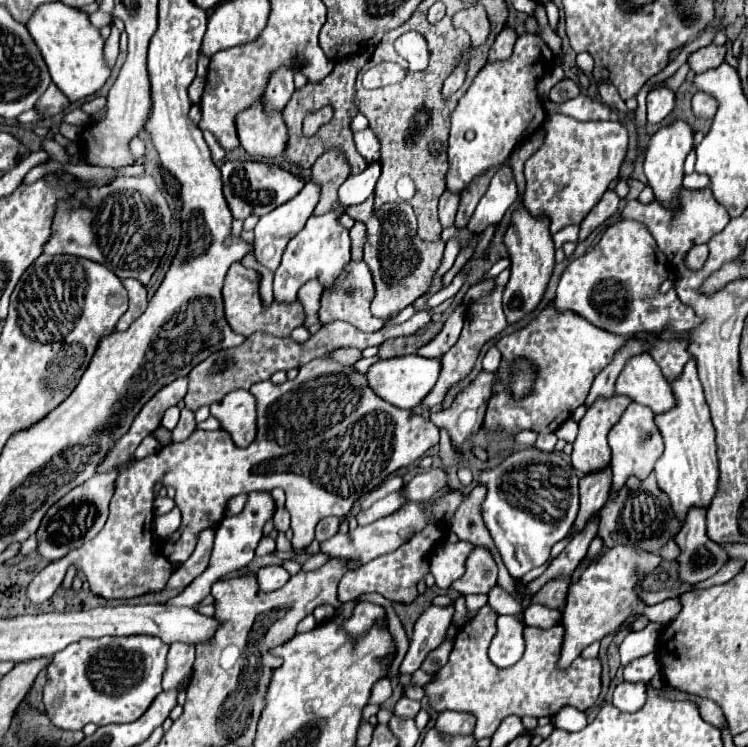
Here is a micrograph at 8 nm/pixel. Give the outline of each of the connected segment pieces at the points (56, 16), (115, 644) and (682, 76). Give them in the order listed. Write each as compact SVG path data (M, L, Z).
M61 1L41 5L29 19L27 29L49 67L53 83L65 93L71 103L97 93L111 77L111 65L103 55L105 39L101 37L99 29L89 23L89 17L79 9L69 7Z
M131 635L131 637L99 637L99 639L81 639L79 643L71 643L71 647L67 647L65 651L59 651L53 661L47 667L47 685L43 687L43 703L45 703L45 711L47 717L51 719L51 723L59 729L71 729L71 731L79 731L83 729L83 725L87 723L95 723L95 725L111 725L111 723L131 723L135 719L139 719L149 705L153 703L153 699L163 691L161 689L161 679L163 673L167 669L167 651L169 645L163 643L161 639L155 639L151 635Z
M685 63L678 69L678 71L673 76L664 81L663 83L664 87L667 87L671 90L677 90L685 81L689 71L690 67L688 66L687 63Z

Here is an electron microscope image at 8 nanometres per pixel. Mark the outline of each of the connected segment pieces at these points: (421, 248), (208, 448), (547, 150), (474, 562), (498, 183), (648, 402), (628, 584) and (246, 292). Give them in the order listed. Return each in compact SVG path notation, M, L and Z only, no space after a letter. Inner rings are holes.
M373 195L351 213L351 219L365 223L367 241L363 245L363 261L369 265L375 279L375 299L371 311L375 317L389 317L407 305L411 305L421 295L427 295L433 277L443 259L445 243L439 239L435 243L423 241L417 235L417 219L413 207L405 201L385 203L383 207L373 207Z
M327 353L323 357L313 359L311 363L303 365L299 369L299 375L293 381L285 381L281 385L275 385L271 381L261 381L261 383L251 385L249 391L257 397L257 403L255 403L255 397L245 389L231 391L221 401L213 403L210 406L211 415L215 419L219 419L223 431L221 429L214 431L199 431L197 429L191 433L191 437L187 441L167 445L157 455L149 455L147 459L131 463L133 451L137 449L139 441L143 441L145 435L152 433L161 424L163 414L169 407L177 405L185 397L185 389L187 389L187 377L175 379L171 385L163 387L139 411L139 415L135 417L127 435L123 435L115 443L113 451L107 455L103 465L99 465L99 473L109 471L117 465L123 469L123 471L119 471L119 477L117 477L117 487L115 487L115 495L111 499L109 519L95 539L91 539L83 547L71 551L63 559L53 561L51 565L47 565L43 571L39 571L35 575L35 579L31 581L31 585L27 589L27 595L33 603L43 603L57 591L57 587L61 585L65 571L71 563L75 563L77 569L85 575L85 579L91 585L91 593L97 597L103 597L103 599L131 599L131 597L139 597L145 593L163 591L165 585L167 585L167 589L187 587L209 565L215 531L207 529L207 527L217 527L223 521L227 501L239 493L251 493L251 491L271 493L275 487L281 487L287 497L285 509L291 515L291 529L293 529L291 543L297 549L305 549L313 541L315 525L321 519L325 519L329 515L337 515L337 517L347 515L351 511L353 503L361 495L373 491L393 471L411 465L413 461L423 457L433 445L439 443L439 429L429 419L423 419L421 415L415 415L413 411L397 409L395 405L387 403L385 399L379 399L379 395L375 395L375 391L371 391L371 387L367 387L367 377L363 373L357 373L353 367L345 367L345 365L337 363ZM157 481L163 481L165 487L173 487L177 491L177 505L183 511L183 525L177 529L177 535L169 535L167 539L161 541L161 547L159 547L161 555L167 557L173 565L185 561L173 575L169 575L167 559L153 555L153 549L151 549L153 485Z
M549 115L543 123L545 127L545 143L535 151L527 163L525 163L525 179L527 179L527 191L523 195L525 209L533 217L547 217L549 219L549 231L557 233L559 229L567 225L579 225L589 211L601 201L603 193L607 191L607 185L619 175L619 169L627 155L629 145L629 133L621 123L615 121L589 121L581 123L567 115Z
M475 547L467 559L467 571L453 583L459 593L489 593L497 583L497 565L487 549Z
M503 167L491 179L489 189L481 197L467 229L473 233L481 233L489 225L497 225L503 219L505 211L515 203L515 199L517 199L517 187L513 173L509 167Z
M633 355L617 379L617 395L631 397L635 403L653 409L653 413L669 411L675 405L673 391L663 379L661 369L651 355Z
M627 545L607 549L589 563L589 567L581 573L579 581L569 587L567 607L563 611L563 625L567 633L563 639L559 667L563 669L569 667L587 645L591 645L593 641L601 641L605 635L619 629L619 625L631 615L645 615L650 621L662 625L670 623L678 615L681 610L679 597L647 606L637 593L637 587L649 573L655 571L659 563L661 563L659 553L647 553L639 547L627 547Z
M241 263L231 265L227 277L225 277L225 287L223 287L223 301L225 301L225 317L235 333L241 333L249 337L255 331L267 331L277 337L291 335L291 331L299 325L305 323L303 315L303 305L299 301L287 305L287 303L277 303L273 301L271 305L263 305L261 295L259 295L259 273L255 269L247 269Z

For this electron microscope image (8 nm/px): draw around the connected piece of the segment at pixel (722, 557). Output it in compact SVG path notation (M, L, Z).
M691 509L687 515L687 525L679 531L675 537L675 543L679 545L679 579L681 583L695 585L699 581L705 581L713 577L723 563L727 561L727 553L721 549L721 545L713 543L705 533L705 511Z

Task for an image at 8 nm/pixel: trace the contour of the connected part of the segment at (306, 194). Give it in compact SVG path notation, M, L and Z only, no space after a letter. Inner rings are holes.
M307 181L303 191L299 191L299 195L295 195L295 199L287 201L283 207L277 207L275 211L271 211L259 219L259 223L255 227L255 257L261 265L269 267L271 271L275 271L279 267L281 255L283 255L287 243L305 227L315 205L319 203L319 195L321 195L321 187L315 181Z

